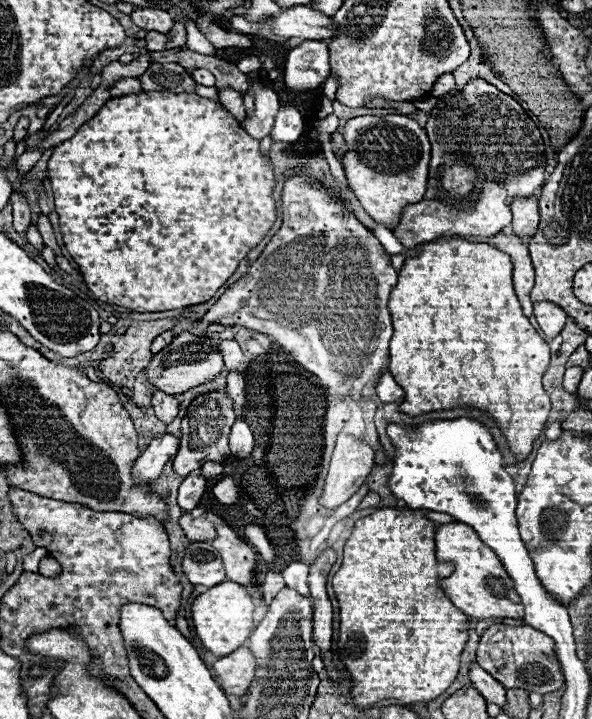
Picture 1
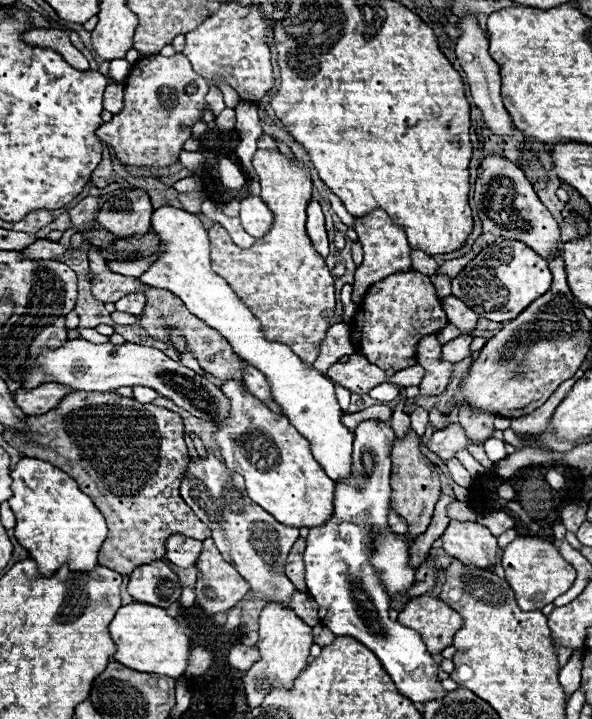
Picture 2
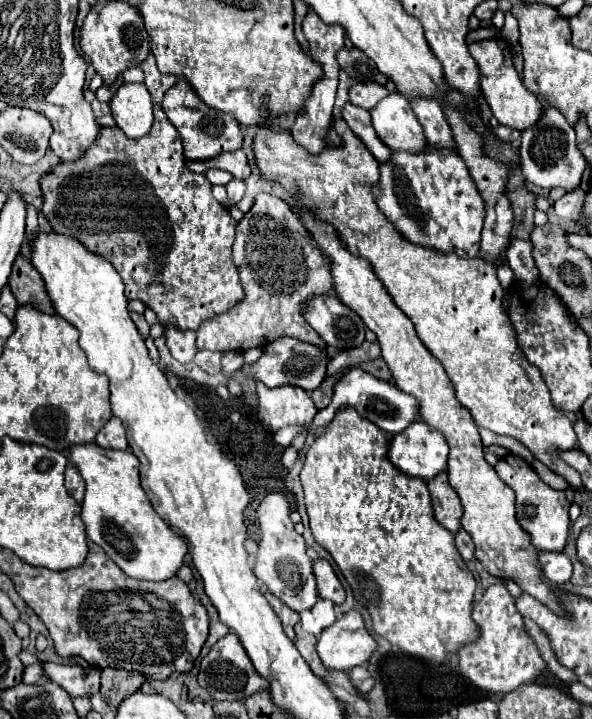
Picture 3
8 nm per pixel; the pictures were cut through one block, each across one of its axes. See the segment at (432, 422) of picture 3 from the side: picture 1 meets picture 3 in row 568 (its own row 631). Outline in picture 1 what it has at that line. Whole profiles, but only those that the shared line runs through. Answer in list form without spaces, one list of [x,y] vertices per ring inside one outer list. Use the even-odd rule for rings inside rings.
[[[490,626],[478,644],[478,664],[490,672],[506,688],[522,688],[526,692],[554,692],[564,686],[560,660],[556,658],[556,644],[544,632],[530,626]]]

